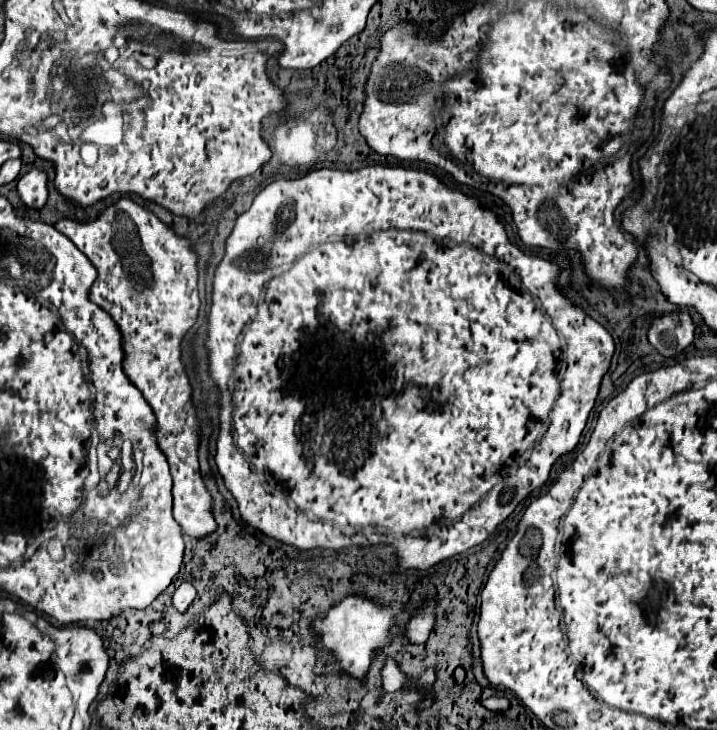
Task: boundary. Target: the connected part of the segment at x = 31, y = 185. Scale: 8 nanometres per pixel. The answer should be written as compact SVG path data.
M33 168L17 182L17 194L27 208L41 208L47 202L47 174Z

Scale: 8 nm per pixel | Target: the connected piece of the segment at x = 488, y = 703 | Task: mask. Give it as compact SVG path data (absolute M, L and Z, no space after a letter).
M499 696L487 698L485 700L485 708L491 710L491 712L505 712L509 708L509 700L507 698L499 698Z

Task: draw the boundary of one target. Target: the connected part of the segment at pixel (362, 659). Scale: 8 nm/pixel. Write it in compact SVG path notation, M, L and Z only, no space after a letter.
M347 596L343 602L333 606L323 620L315 620L313 626L321 634L317 646L321 648L323 654L333 652L339 658L339 668L343 672L363 678L371 658L375 656L375 650L383 650L383 646L389 642L389 628L393 626L393 616L401 608L403 608L401 604L377 606L359 596Z

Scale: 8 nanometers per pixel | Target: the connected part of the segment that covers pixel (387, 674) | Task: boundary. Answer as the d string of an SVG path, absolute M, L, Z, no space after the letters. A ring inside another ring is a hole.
M385 658L385 666L383 666L383 688L385 692L393 692L399 690L405 682L405 676L399 672L397 662L393 658Z

